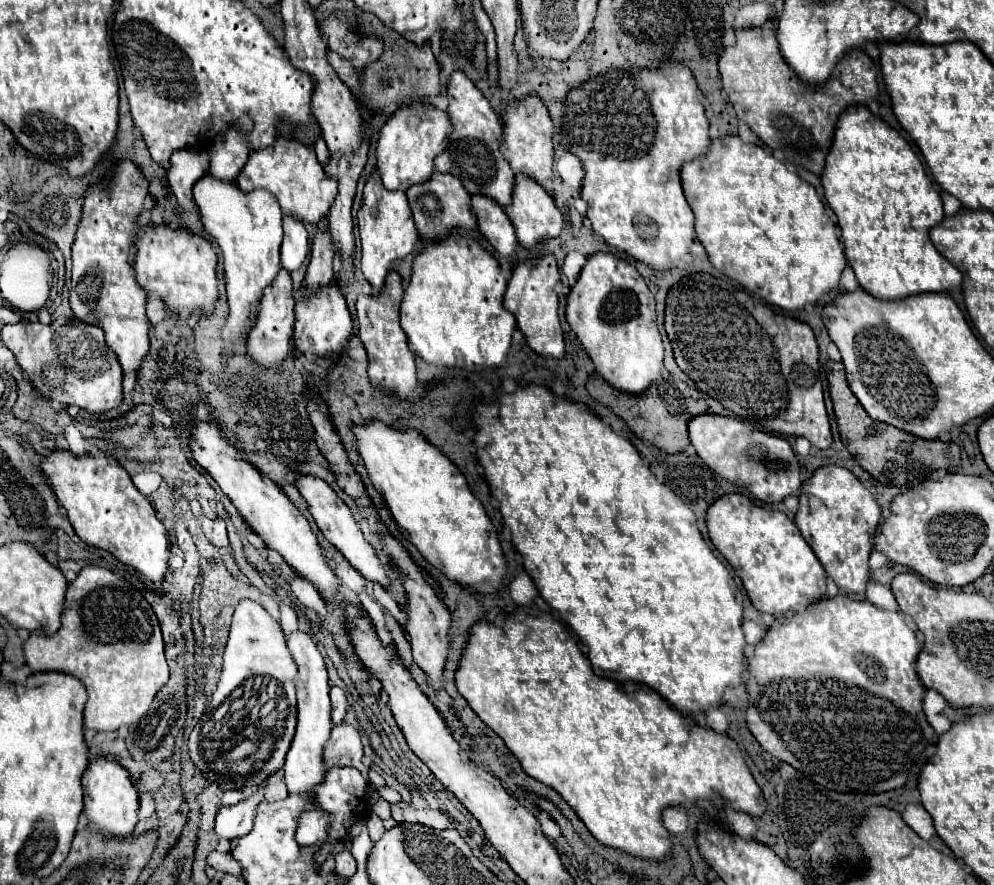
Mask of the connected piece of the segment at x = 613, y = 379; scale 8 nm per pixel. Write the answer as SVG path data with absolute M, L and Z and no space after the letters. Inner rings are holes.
M595 252L567 296L567 322L595 364L595 370L617 390L643 394L659 378L663 340L657 328L655 298L635 266L611 252Z

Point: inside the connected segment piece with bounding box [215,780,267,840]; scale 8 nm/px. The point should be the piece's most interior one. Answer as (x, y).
(233, 821)

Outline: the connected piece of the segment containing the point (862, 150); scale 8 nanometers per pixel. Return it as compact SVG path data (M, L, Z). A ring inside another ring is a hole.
M851 108L851 112L843 112L843 120L839 120L839 128L835 130L835 144L831 144L831 152L827 154L827 168L823 170L821 184L825 190L823 196L837 216L847 262L861 288L871 296L901 300L923 292L947 292L951 286L961 284L961 272L941 256L929 240L929 230L943 220L943 204L935 182L927 176L907 140L887 122L873 116L869 108Z

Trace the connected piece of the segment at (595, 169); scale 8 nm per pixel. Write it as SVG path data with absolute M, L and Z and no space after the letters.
M671 62L671 64L663 64L655 70L649 68L627 68L627 70L619 70L619 68L609 68L605 74L599 74L595 78L585 80L585 84L575 86L569 90L567 100L563 104L563 124L561 124L561 146L575 154L581 162L583 162L583 186L581 186L581 198L587 202L587 218L593 224L593 232L597 232L599 236L605 238L605 242L609 246L615 246L623 252L627 252L629 256L637 258L639 262L645 262L649 266L653 266L655 270L671 270L675 268L689 252L689 244L695 238L695 230L693 230L693 212L683 196L683 188L681 188L681 180L679 180L679 166L687 160L693 160L697 156L703 156L709 148L709 120L705 116L705 108L699 100L699 88L697 82L691 74L691 70L685 64L679 62Z

